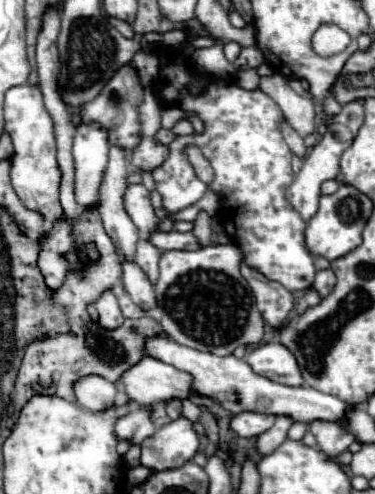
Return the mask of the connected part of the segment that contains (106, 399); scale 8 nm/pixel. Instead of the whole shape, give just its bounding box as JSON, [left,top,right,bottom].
[74,375,118,413]

